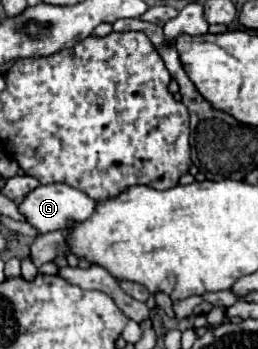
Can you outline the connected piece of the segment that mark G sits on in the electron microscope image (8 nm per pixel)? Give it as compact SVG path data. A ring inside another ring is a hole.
M41 184L33 192L29 192L29 196L25 196L25 200L17 208L31 226L35 226L41 234L45 234L53 230L67 230L69 228L67 222L87 220L95 210L95 200L91 200L89 196L85 196L85 192L75 190L67 184Z

